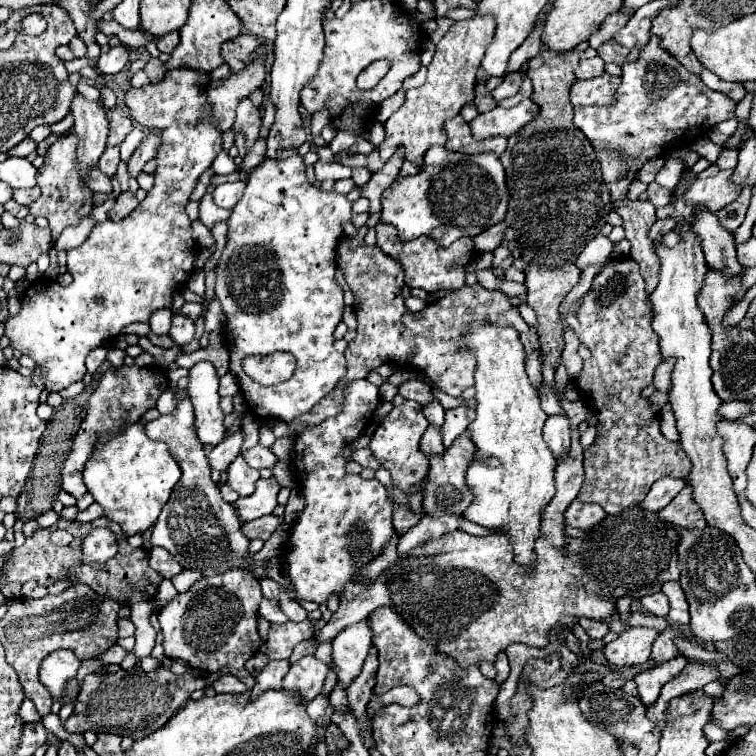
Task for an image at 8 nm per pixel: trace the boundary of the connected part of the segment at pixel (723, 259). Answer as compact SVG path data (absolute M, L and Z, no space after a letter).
M695 206L691 230L701 238L705 260L713 270L721 270L725 276L739 276L743 272L735 256L733 234L719 224L711 210L705 206Z

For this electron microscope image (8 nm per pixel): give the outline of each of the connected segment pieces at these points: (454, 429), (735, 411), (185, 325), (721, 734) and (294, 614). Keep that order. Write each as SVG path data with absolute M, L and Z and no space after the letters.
M459 406L459 408L453 408L453 410L447 410L445 412L445 424L441 428L443 446L445 448L449 448L453 444L453 440L467 430L467 426L471 424L471 418L473 416L475 414L467 406Z
M729 402L729 404L721 404L719 408L721 416L727 420L737 420L737 418L745 418L749 414L753 414L753 410L749 408L747 402Z
M173 314L173 324L171 324L169 338L177 346L191 344L195 340L195 324L193 324L193 320L187 318L187 316L181 316L181 314Z
M709 722L709 724L703 728L703 732L705 732L705 738L707 738L709 742L719 742L719 740L725 740L725 738L727 738L727 730L719 728L719 726L713 724L713 722Z
M281 594L281 610L287 614L289 620L293 622L303 622L307 618L307 612L299 606L299 602L289 600L285 594Z

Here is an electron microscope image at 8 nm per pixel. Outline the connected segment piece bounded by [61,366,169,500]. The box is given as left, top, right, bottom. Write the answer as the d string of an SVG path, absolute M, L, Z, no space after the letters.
M119 366L119 368L109 368L101 376L99 386L95 388L95 392L91 394L91 398L89 398L89 402L85 406L85 416L81 418L79 430L71 440L71 450L69 450L69 456L67 456L65 466L61 470L61 488L65 492L75 496L77 500L87 494L87 486L83 484L83 466L85 466L85 462L89 458L91 444L95 444L95 436L99 432L103 432L103 430L117 430L117 426L121 426L121 422L139 420L149 408L155 406L155 402L157 402L157 398L161 394L159 388L167 390L169 380L167 380L167 374L163 370L159 370L157 366L151 366L151 368Z

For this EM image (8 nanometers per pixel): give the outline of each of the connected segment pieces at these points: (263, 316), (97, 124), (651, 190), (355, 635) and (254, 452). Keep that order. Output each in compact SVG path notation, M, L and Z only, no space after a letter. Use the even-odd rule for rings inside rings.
M301 156L287 160L265 158L257 168L249 172L243 198L231 210L227 220L229 234L227 244L217 260L215 294L227 316L227 342L231 356L231 374L235 374L239 388L245 396L247 410L259 418L277 418L293 422L301 414L309 412L323 396L327 396L347 372L345 356L333 348L333 330L343 316L343 290L335 280L337 272L337 240L343 236L343 224L353 216L347 196L337 192L325 192L315 184L309 184L305 176L305 162ZM285 350L295 356L297 368L293 376L277 386L261 386L247 378L241 364L251 354L273 354Z
M77 94L71 102L71 114L75 118L73 130L79 136L79 164L83 164L83 172L91 168L91 164L97 164L99 156L103 154L105 140L107 140L107 116L105 106L99 104L99 100L85 100L83 94Z
M651 182L651 184L649 184L647 194L649 194L649 202L651 202L655 208L667 206L667 204L671 202L671 190L659 186L657 182Z
M367 620L343 628L333 640L333 662L339 668L337 678L347 688L355 676L359 676L363 660L371 646L371 626Z
M262 445L241 452L241 456L243 456L245 462L247 462L251 468L255 468L255 470L273 468L273 466L275 466L275 454L271 454L271 449Z

